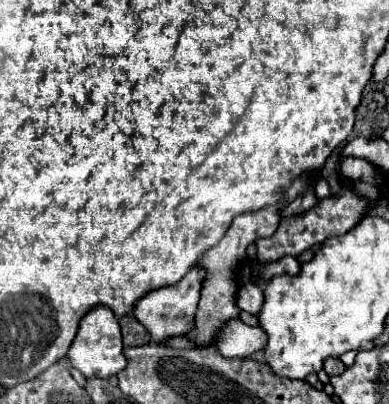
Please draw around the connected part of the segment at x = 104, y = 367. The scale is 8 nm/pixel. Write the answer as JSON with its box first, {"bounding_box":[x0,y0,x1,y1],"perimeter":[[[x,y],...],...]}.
{"bounding_box":[67,305,127,379],"perimeter":[[[97,305],[81,319],[77,337],[75,337],[67,357],[69,357],[71,365],[75,369],[79,369],[85,377],[107,379],[107,377],[119,373],[123,369],[123,365],[127,365],[127,359],[123,355],[123,337],[121,337],[119,319],[115,319],[113,311],[107,305]]]}

